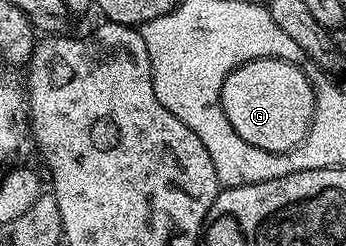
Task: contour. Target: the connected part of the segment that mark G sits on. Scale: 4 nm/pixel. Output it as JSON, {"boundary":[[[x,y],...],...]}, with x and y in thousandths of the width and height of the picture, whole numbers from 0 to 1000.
{"boundary":[[[731,240],[723,256],[682,272],[645,329],[639,439],[656,492],[668,492],[668,524],[679,524],[679,541],[702,557],[714,589],[737,589],[737,606],[803,630],[853,606],[893,553],[905,467],[916,455],[916,386],[905,374],[905,341],[893,333],[890,301],[870,285],[861,260],[815,240]]]}

